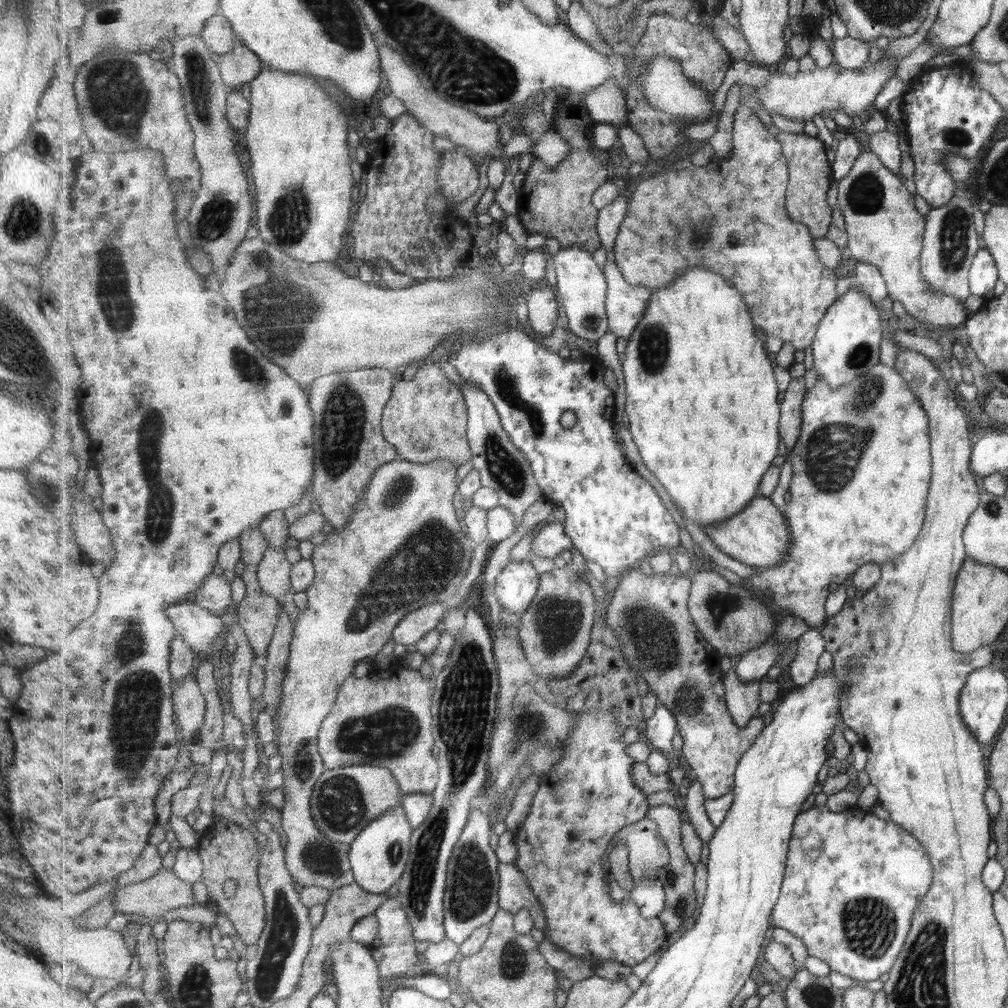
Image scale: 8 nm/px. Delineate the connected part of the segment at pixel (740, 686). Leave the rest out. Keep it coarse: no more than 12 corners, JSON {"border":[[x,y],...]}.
{"border":[[730,669],[724,678],[728,709],[745,728],[761,706],[760,682],[741,682]]}

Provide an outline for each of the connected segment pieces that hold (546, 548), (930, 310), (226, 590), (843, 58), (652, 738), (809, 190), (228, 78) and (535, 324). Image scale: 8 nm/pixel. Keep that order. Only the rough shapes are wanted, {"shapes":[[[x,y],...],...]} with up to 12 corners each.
{"shapes":[[[545,523],[534,535],[531,558],[557,558],[574,542],[564,523]],[[860,152],[838,182],[848,250],[920,324],[967,317],[919,274],[924,216]],[[211,573],[192,600],[215,615],[232,614],[231,586]],[[846,37],[831,40],[836,64],[861,68],[869,43]],[[660,704],[646,724],[650,747],[671,757],[681,767],[673,748],[678,722]],[[779,131],[790,182],[791,219],[815,239],[833,222],[827,192],[833,170],[825,144]],[[240,38],[221,55],[224,81],[234,90],[251,83],[263,63]],[[556,289],[526,294],[529,329],[553,334],[559,320]]]}

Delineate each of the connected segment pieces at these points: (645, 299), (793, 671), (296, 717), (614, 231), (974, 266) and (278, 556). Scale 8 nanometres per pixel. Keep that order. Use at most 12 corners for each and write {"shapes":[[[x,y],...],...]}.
{"shapes":[[[605,261],[608,330],[628,341],[652,290],[627,282]],[[820,628],[798,640],[789,672],[796,686],[818,676],[826,652]],[[398,458],[311,556],[279,703],[303,887],[356,882],[312,813],[321,725],[474,540],[449,459]],[[627,196],[605,206],[598,218],[602,248],[613,250],[629,209]],[[980,248],[967,271],[970,294],[982,296],[997,282],[992,256]],[[268,547],[258,564],[264,593],[281,602],[292,588],[292,563]]]}

